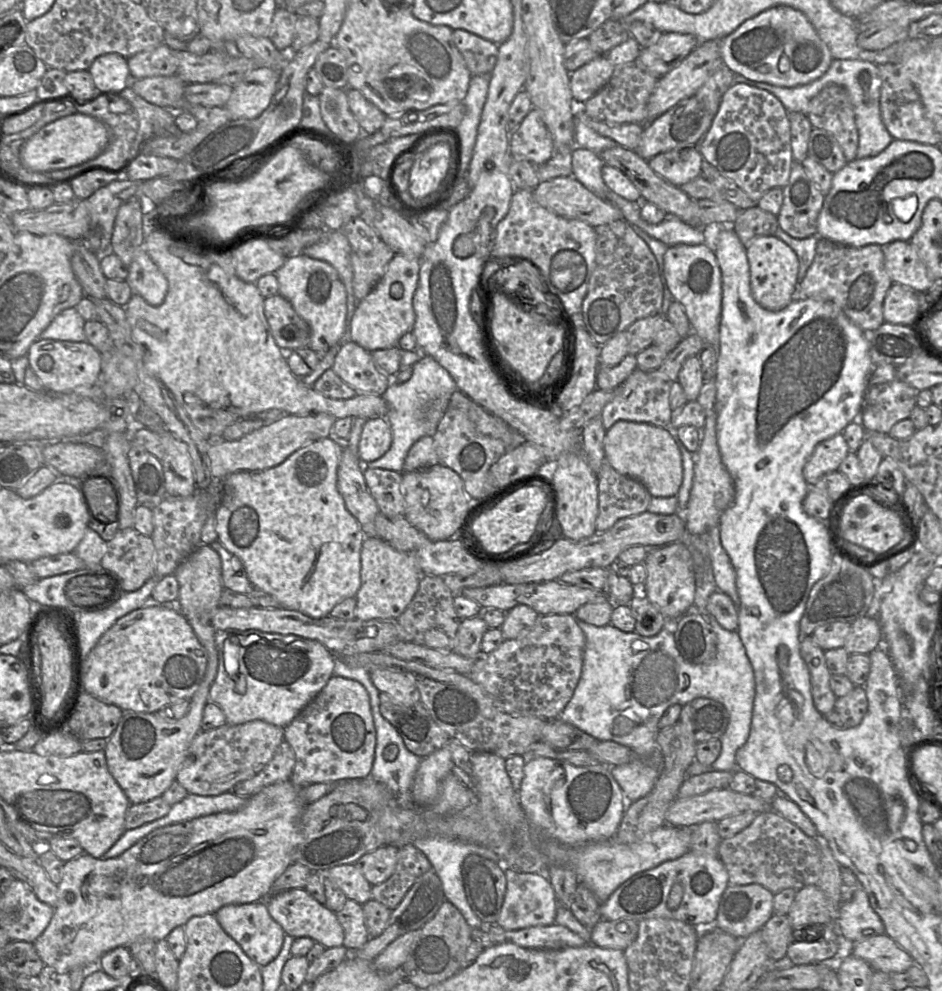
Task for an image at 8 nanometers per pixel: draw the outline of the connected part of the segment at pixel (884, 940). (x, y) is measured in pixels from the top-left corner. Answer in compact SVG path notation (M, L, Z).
M876 935L853 944L853 956L866 961L873 970L888 974L906 972L913 964L912 957L888 935Z

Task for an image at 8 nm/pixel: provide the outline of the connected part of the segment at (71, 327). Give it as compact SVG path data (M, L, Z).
M75 307L65 309L40 334L38 340L86 342L85 322Z

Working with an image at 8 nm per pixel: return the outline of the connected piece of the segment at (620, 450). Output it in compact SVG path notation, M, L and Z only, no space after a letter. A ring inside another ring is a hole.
M619 420L606 431L604 455L617 472L641 482L652 497L677 496L683 479L682 456L675 439L665 428Z

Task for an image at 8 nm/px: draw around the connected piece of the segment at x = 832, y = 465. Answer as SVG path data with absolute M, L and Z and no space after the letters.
M842 433L820 442L803 468L804 479L809 486L814 485L825 474L839 470L848 453L849 448Z

